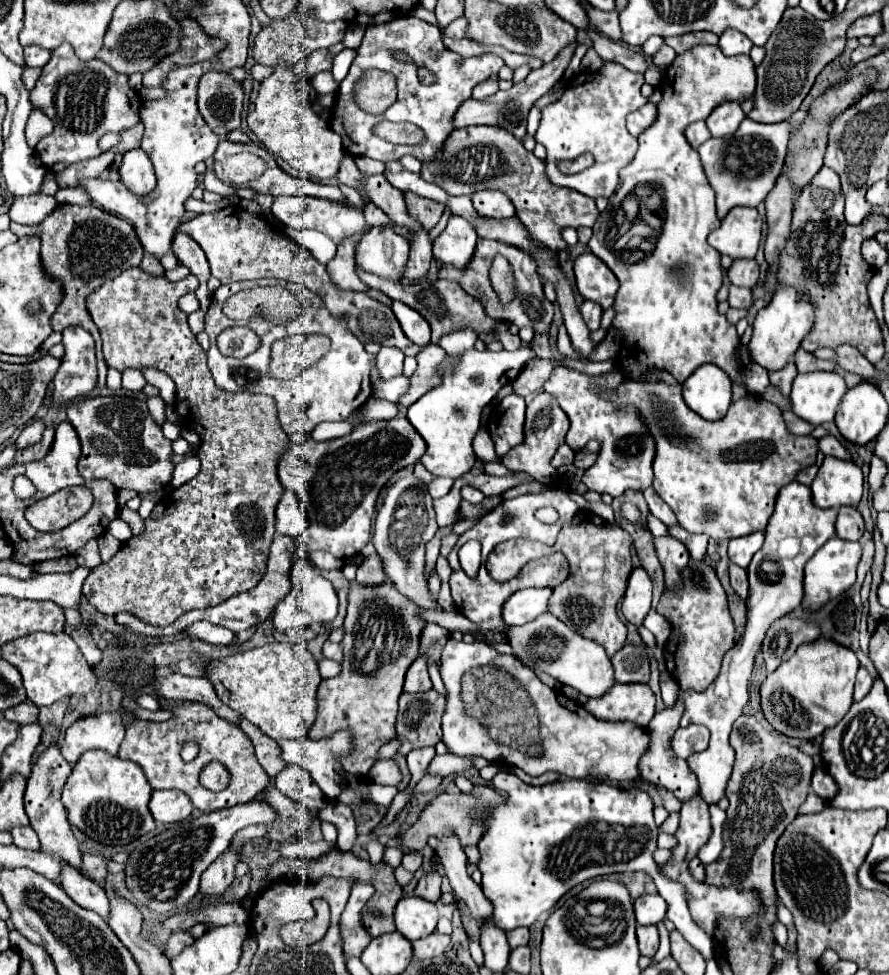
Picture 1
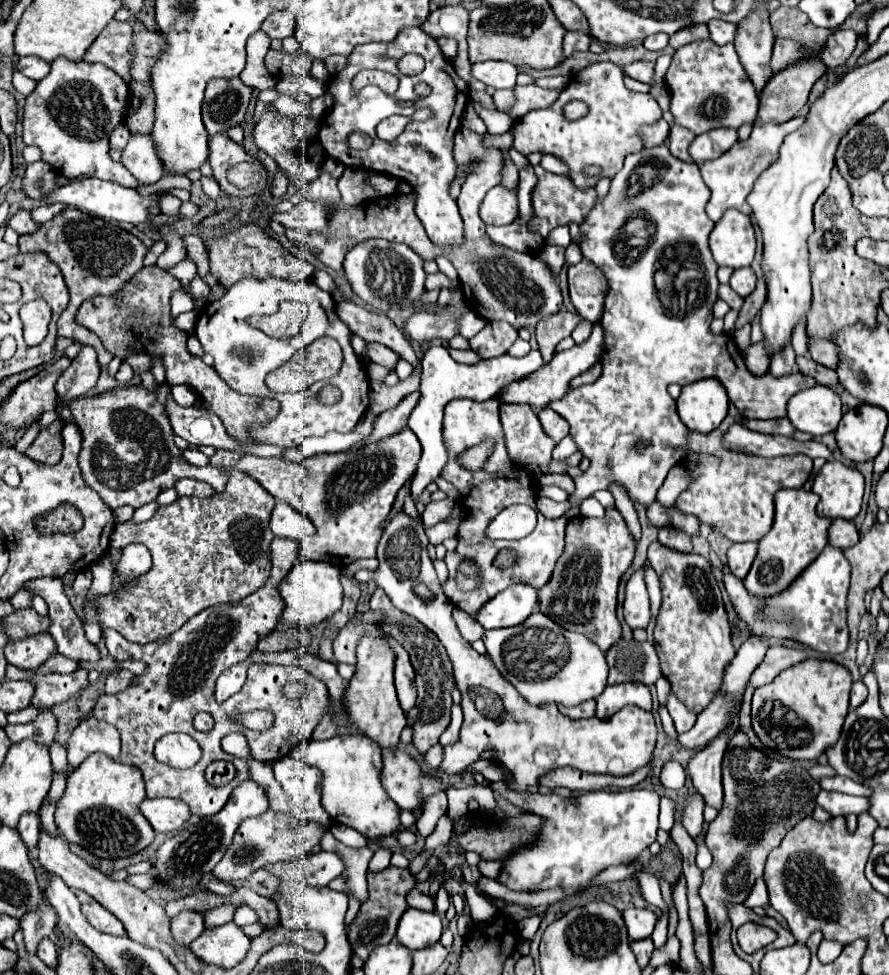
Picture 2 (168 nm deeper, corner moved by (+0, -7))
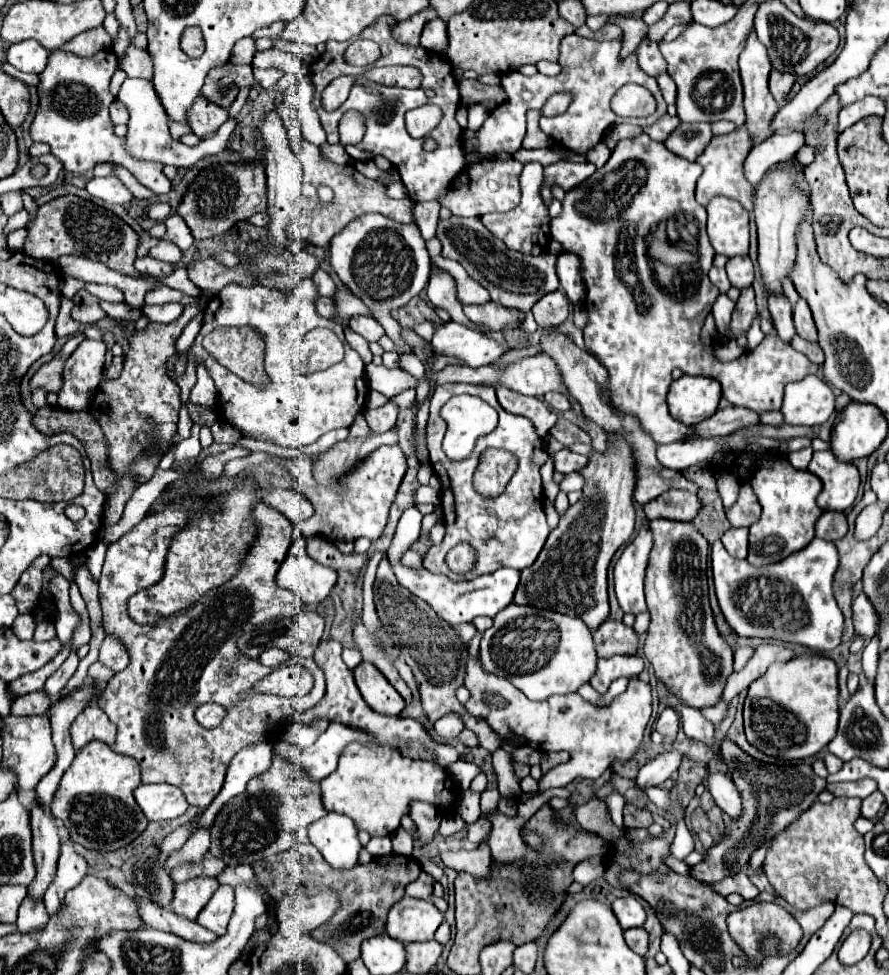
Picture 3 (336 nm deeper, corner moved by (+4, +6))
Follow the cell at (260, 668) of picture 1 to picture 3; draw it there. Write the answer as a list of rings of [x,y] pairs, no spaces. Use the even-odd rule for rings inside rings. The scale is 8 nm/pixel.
[[[187,497],[185,501],[181,501],[181,507],[169,507],[167,511],[163,511],[163,515],[145,517],[139,525],[135,525],[119,541],[115,541],[107,547],[105,565],[103,565],[103,573],[99,579],[103,627],[105,627],[107,635],[117,635],[117,639],[127,649],[131,661],[123,671],[115,673],[105,683],[105,687],[97,693],[95,705],[99,709],[103,709],[107,713],[107,717],[117,725],[117,739],[115,739],[113,749],[121,755],[133,757],[141,765],[141,781],[143,783],[171,783],[185,793],[189,805],[205,809],[215,799],[215,795],[221,791],[225,771],[227,771],[227,765],[233,759],[233,755],[245,747],[261,743],[263,739],[281,741],[283,735],[279,735],[279,733],[287,731],[287,727],[293,723],[293,715],[297,711],[307,711],[321,701],[321,697],[325,695],[325,675],[313,659],[289,657],[285,661],[285,665],[291,665],[291,663],[303,665],[315,677],[315,689],[311,689],[311,693],[307,693],[305,697],[287,699],[287,697],[275,697],[275,695],[263,695],[263,693],[251,691],[255,687],[255,683],[261,681],[263,677],[267,677],[273,669],[265,667],[259,659],[251,659],[251,657],[243,655],[241,649],[237,647],[237,639],[241,637],[241,633],[245,633],[251,627],[275,621],[277,617],[295,615],[301,605],[301,601],[295,593],[281,589],[275,583],[275,573],[279,571],[279,565],[283,563],[287,549],[291,545],[293,523],[289,519],[283,519],[283,515],[279,515],[279,511],[271,511],[271,507],[267,507],[265,503],[259,503],[253,511],[259,533],[257,533],[247,557],[243,559],[245,563],[241,563],[239,573],[231,581],[227,581],[223,587],[217,587],[217,589],[205,593],[187,611],[189,617],[169,617],[169,619],[161,619],[155,625],[137,625],[129,619],[129,615],[125,611],[125,601],[129,599],[129,595],[151,586],[151,583],[157,583],[157,579],[163,576],[167,543],[171,541],[171,535],[175,531],[179,531],[177,527],[183,527],[183,523],[187,523],[187,513],[183,511],[183,505],[191,507],[191,499]],[[207,701],[219,703],[227,711],[225,723],[217,725],[215,729],[203,729],[193,717],[193,711],[197,709],[197,705],[207,703]]]

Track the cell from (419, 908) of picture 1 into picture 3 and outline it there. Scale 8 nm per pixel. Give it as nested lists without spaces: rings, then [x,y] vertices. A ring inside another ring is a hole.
[[[403,897],[397,901],[387,919],[387,935],[409,943],[409,941],[429,941],[433,933],[443,921],[443,913],[431,903],[423,899]]]

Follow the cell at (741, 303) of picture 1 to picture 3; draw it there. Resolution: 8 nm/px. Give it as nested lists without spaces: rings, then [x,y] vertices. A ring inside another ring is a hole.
[[[711,267],[711,271],[709,271],[709,279],[711,279],[711,283],[713,283],[721,293],[727,293],[727,291],[731,289],[731,283],[729,283],[729,279],[727,279],[725,269]]]

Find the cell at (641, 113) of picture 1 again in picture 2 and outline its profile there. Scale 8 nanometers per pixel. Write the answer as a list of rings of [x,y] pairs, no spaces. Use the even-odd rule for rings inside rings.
[[[659,120],[659,124],[649,124],[649,126],[643,126],[639,136],[643,138],[643,144],[647,148],[651,146],[661,146],[667,136],[669,136],[669,124],[665,120]]]

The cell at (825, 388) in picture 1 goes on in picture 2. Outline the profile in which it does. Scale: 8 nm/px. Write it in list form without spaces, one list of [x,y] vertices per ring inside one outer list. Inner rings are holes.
[[[821,384],[797,392],[787,404],[787,418],[791,424],[811,436],[833,432],[841,416],[841,398]]]

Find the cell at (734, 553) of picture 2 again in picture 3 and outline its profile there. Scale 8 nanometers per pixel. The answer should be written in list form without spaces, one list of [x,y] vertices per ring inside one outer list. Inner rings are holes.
[[[729,529],[723,535],[723,545],[729,551],[729,555],[737,557],[737,559],[745,559],[747,557],[747,529]]]

